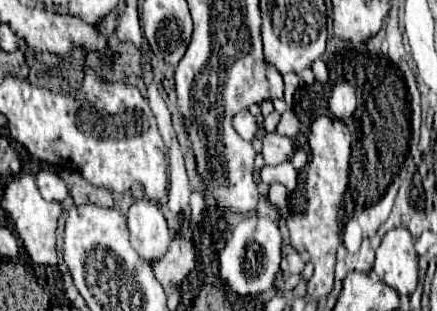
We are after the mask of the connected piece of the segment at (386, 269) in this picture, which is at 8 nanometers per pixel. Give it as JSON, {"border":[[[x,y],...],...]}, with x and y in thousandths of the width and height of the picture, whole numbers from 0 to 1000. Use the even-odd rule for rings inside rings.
{"border":[[[895,736],[881,749],[858,833],[858,878],[913,949],[941,949],[954,923],[954,814],[936,736]]]}

